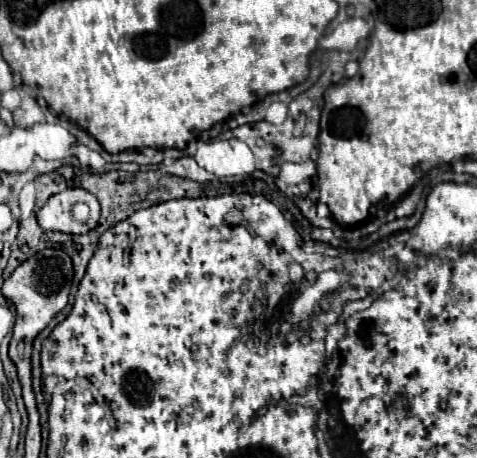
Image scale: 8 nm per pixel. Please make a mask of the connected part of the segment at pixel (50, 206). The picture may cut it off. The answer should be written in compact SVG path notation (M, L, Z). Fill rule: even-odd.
M67 188L59 194L53 194L47 204L37 212L37 220L43 230L57 230L67 234L85 234L95 228L101 208L97 198L83 188ZM75 202L85 202L89 208L86 222L80 223L71 216L71 206Z

